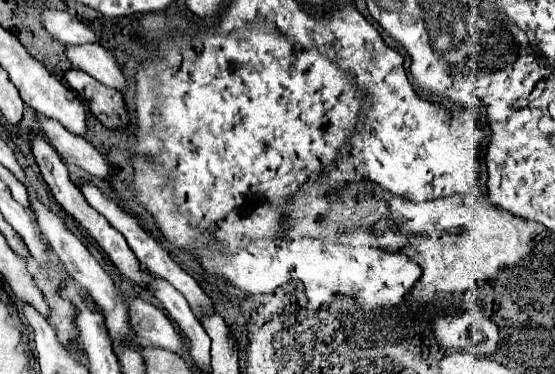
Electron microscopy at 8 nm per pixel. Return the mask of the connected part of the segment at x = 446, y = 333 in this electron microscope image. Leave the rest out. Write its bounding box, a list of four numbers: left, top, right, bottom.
[435,305,499,357]

